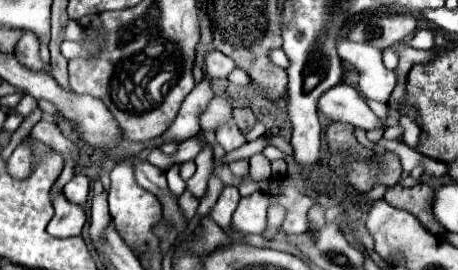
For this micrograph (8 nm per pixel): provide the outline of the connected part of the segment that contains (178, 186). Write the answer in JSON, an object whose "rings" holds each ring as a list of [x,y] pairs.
{"rings":[[[176,164],[166,172],[168,187],[170,188],[170,191],[178,197],[186,189],[186,182],[183,181],[179,175],[179,167],[180,164]]]}

